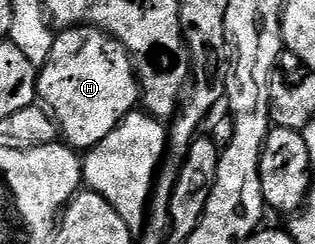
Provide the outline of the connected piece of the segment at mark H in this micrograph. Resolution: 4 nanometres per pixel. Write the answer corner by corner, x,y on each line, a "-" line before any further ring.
73,26
56,34
50,60
39,67
36,92
55,118
63,141
77,152
87,152
106,140
120,121
137,109
142,98
133,55
97,26

